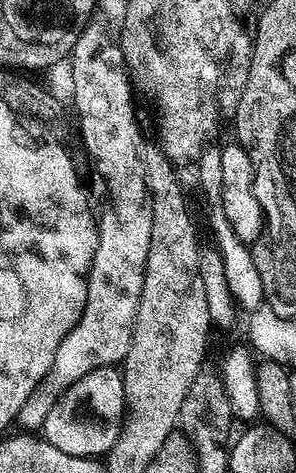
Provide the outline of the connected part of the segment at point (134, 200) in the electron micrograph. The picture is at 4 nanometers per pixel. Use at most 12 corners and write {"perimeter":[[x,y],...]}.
{"perimeter":[[114,36],[69,58],[79,131],[107,180],[81,319],[21,403],[53,403],[129,351],[153,235],[143,137]]}

